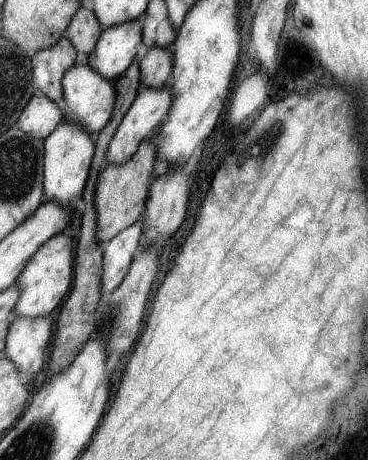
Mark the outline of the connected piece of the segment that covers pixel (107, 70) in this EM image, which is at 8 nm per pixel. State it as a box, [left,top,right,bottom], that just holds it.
[86,19,143,81]

